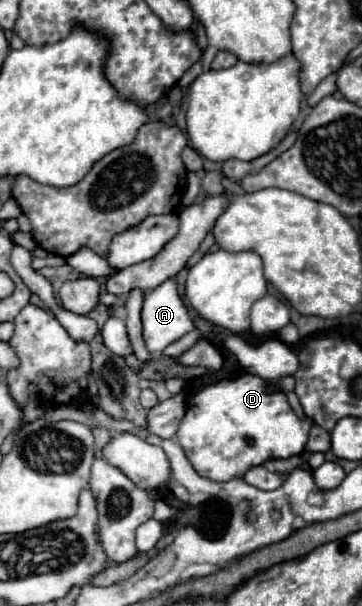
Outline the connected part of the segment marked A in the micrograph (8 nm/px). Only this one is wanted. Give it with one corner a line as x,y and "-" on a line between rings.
168,277
164,283
160,283
156,289
148,291
144,295
144,305
142,305
142,335
144,343
150,353
160,353
164,347
180,339
182,335
190,333
194,329
194,323
188,315
188,307
184,299
178,293
176,277

